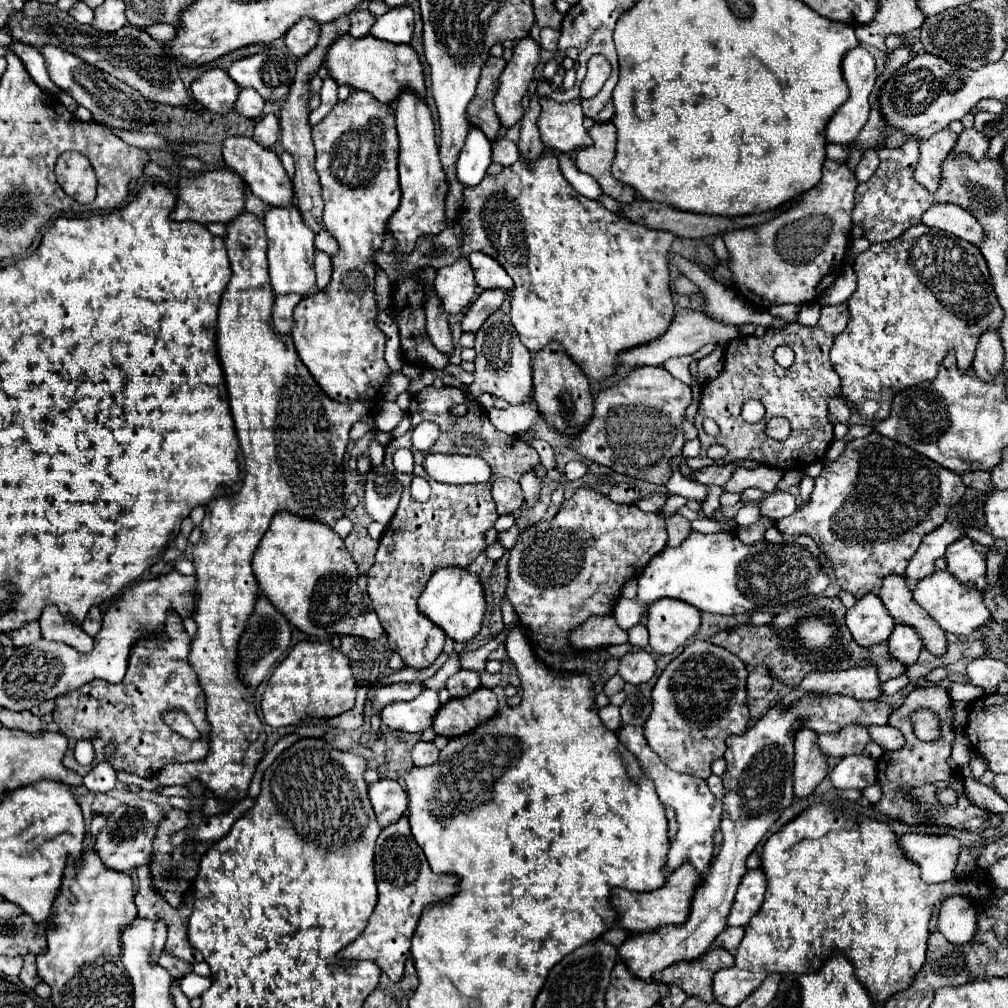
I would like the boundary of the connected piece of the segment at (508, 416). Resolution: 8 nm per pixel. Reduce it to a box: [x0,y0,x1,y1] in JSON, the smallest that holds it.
[486,400,540,436]

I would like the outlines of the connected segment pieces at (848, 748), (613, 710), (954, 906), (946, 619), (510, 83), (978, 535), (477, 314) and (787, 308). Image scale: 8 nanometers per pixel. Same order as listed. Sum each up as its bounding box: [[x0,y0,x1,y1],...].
[[818,726,870,758],[600,706,620,732],[938,896,976,944],[912,570,990,636],[494,38,542,130],[966,527,994,547],[462,290,510,332],[768,304,800,320]]

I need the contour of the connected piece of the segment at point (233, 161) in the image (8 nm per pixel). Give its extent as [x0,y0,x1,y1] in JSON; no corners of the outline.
[222,136,294,206]

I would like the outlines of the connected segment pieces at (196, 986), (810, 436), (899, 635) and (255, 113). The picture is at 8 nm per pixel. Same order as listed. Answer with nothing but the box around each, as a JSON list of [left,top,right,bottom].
[[180,972,210,998],[686,302,850,470],[886,624,922,666],[234,88,264,120]]

